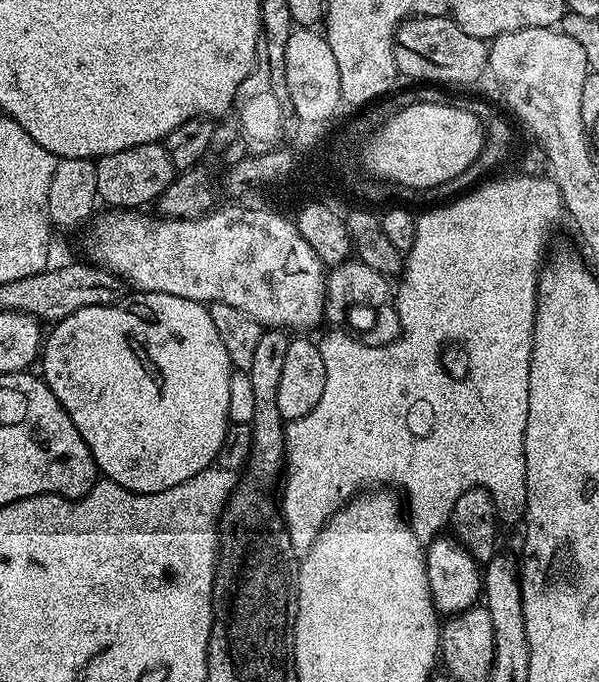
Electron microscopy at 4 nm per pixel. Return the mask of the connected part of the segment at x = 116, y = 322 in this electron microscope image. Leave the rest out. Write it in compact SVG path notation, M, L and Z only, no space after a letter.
M139 290L131 294L121 296L117 304L86 306L64 320L55 321L51 325L52 333L49 336L47 333L42 344L42 364L44 360L42 378L48 383L50 390L66 410L66 414L70 414L74 426L78 426L78 434L82 434L97 469L107 479L118 482L118 486L126 490L154 494L162 490L170 490L170 486L178 486L180 482L194 478L194 474L215 465L216 455L222 446L222 438L226 438L226 430L230 423L228 407L230 406L230 380L234 369L230 362L230 354L226 354L226 346L222 346L222 338L218 338L218 329L214 327L214 322L210 322L210 314L205 305L190 298L174 298L174 294Z

